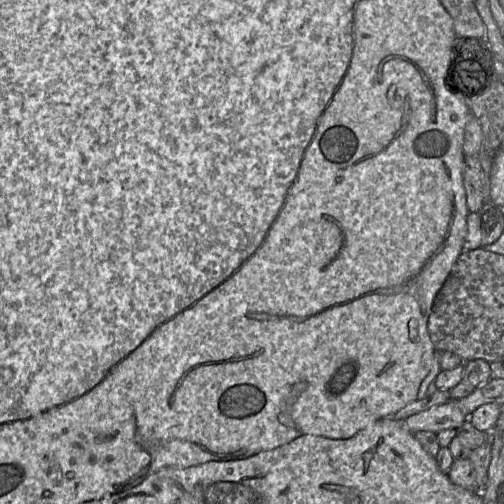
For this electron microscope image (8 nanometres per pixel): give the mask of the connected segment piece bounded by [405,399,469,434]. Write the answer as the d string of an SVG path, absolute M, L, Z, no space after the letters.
M452 399L405 419L407 428L414 434L419 431L431 431L437 434L446 429L458 430L467 421L469 418Z

